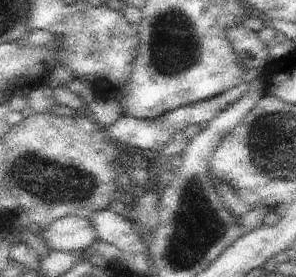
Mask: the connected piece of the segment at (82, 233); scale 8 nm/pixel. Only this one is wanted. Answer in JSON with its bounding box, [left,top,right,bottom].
[43,216,97,251]

